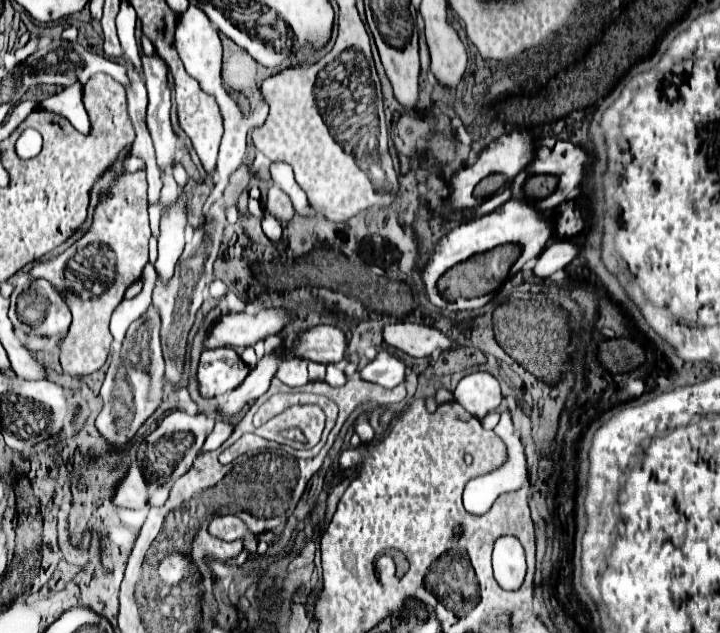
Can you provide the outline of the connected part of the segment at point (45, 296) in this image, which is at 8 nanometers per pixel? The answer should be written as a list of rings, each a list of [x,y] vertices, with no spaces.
[[[31,281],[31,285],[23,293],[13,293],[9,319],[15,329],[37,337],[65,337],[71,327],[71,313],[63,297],[59,297],[59,293],[47,281]]]

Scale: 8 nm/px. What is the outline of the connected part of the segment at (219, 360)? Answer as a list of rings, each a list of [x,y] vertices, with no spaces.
[[[231,347],[205,349],[197,369],[199,389],[205,397],[215,397],[239,387],[249,369]]]

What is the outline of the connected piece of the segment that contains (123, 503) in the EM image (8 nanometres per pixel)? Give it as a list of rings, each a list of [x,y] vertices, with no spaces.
[[[139,463],[129,467],[129,475],[121,481],[113,501],[115,505],[129,509],[143,509],[149,503],[149,483],[143,477],[143,467]]]

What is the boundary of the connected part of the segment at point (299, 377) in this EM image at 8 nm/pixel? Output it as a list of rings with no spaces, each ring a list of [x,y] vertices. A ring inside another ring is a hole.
[[[287,359],[277,371],[277,379],[281,379],[289,387],[301,387],[309,381],[307,377],[307,361],[305,359]]]

